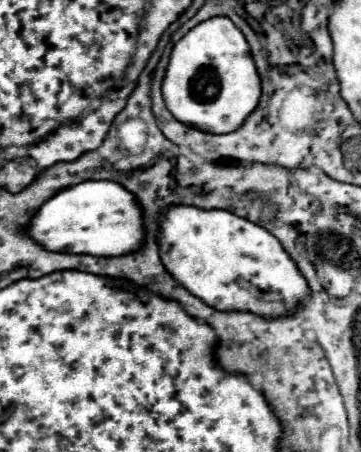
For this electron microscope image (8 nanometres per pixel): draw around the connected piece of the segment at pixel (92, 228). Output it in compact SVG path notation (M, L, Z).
M88 180L58 192L38 210L28 232L46 250L90 256L124 256L144 244L140 200L110 180Z

